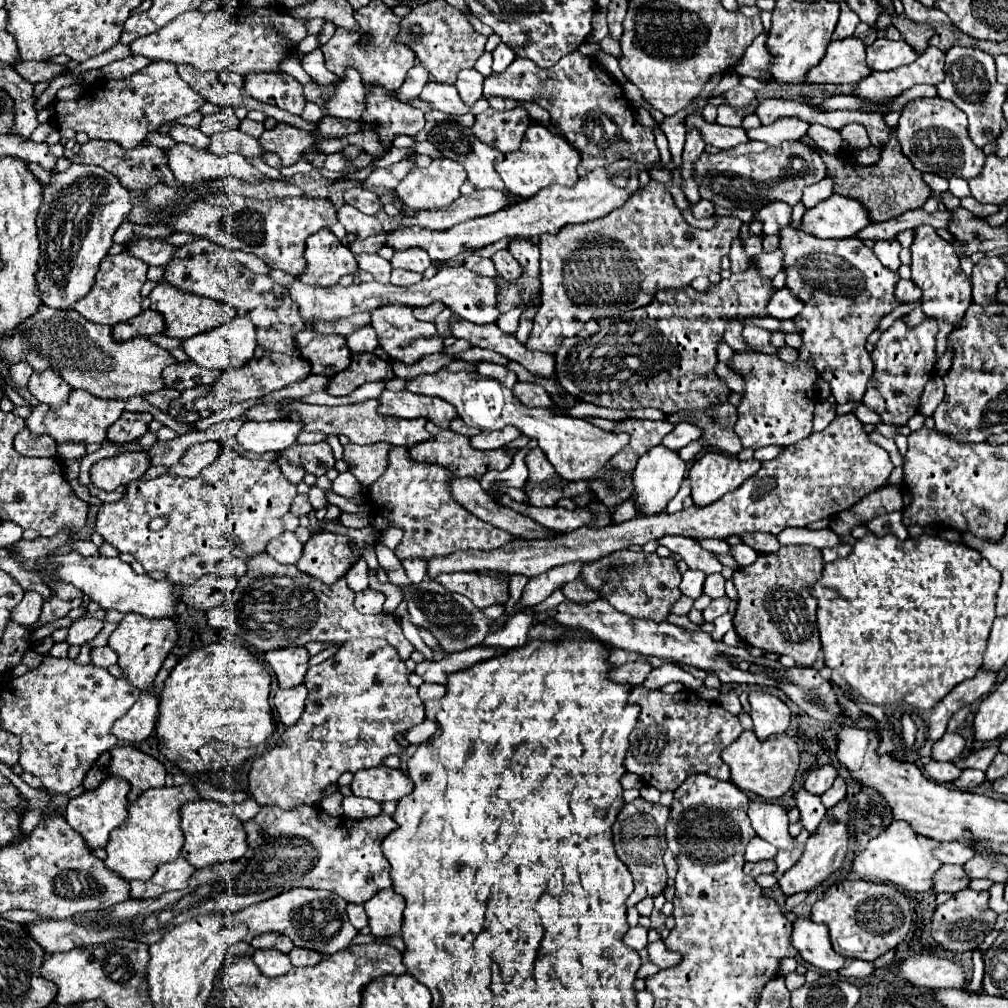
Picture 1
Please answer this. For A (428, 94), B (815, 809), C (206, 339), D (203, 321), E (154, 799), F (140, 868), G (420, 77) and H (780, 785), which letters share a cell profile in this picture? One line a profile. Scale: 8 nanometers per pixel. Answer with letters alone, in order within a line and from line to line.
A
B
C
D
E F
G
H

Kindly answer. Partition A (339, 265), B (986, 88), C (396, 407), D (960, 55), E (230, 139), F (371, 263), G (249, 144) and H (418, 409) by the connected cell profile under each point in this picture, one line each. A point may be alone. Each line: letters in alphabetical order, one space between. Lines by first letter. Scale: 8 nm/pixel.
A
B D
C H
E G
F

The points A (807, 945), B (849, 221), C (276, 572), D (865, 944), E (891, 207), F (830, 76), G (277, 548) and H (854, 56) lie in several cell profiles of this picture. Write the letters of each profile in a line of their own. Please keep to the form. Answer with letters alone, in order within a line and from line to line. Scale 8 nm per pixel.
A
B
C
D
E
F H
G

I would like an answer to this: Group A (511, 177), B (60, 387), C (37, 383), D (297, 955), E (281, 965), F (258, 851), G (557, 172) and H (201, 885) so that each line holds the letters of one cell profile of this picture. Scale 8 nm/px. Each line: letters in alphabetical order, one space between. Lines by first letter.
A G
B C
D
E
F H

